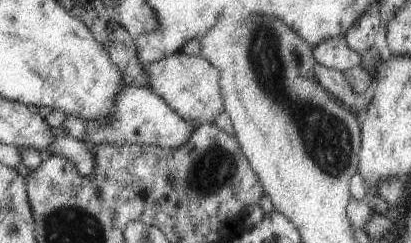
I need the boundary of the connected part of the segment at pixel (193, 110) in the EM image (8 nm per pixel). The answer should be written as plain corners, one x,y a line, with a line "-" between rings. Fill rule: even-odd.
178,51
146,64
142,70
147,73
149,89
161,97
174,113
178,113
182,119
194,122
195,126
198,123
212,124
214,116
223,110
218,70
200,56

